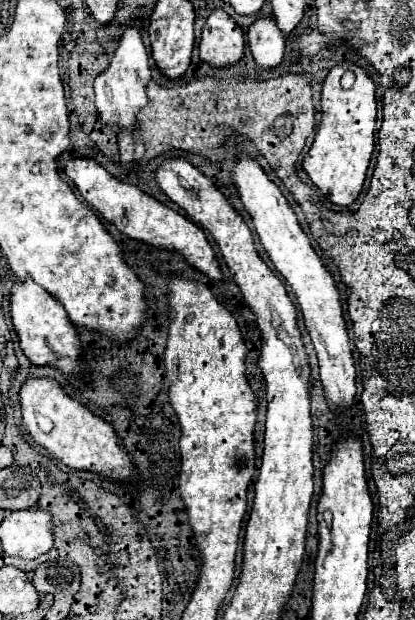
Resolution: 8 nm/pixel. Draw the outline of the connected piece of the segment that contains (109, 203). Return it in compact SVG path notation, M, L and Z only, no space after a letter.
M85 156L69 158L65 162L65 166L63 166L63 172L65 172L67 178L73 180L73 184L77 186L79 194L83 196L83 200L87 204L91 204L107 222L111 222L125 236L141 240L141 242L147 242L147 244L153 244L157 248L177 250L177 252L181 252L185 256L185 260L189 264L193 264L195 268L205 272L209 278L213 278L213 280L221 280L223 278L221 272L219 272L219 264L215 260L213 248L205 240L203 228L197 226L195 222L187 220L187 216L171 210L169 206L161 204L153 196L141 192L137 186L115 178L95 158L85 158Z

